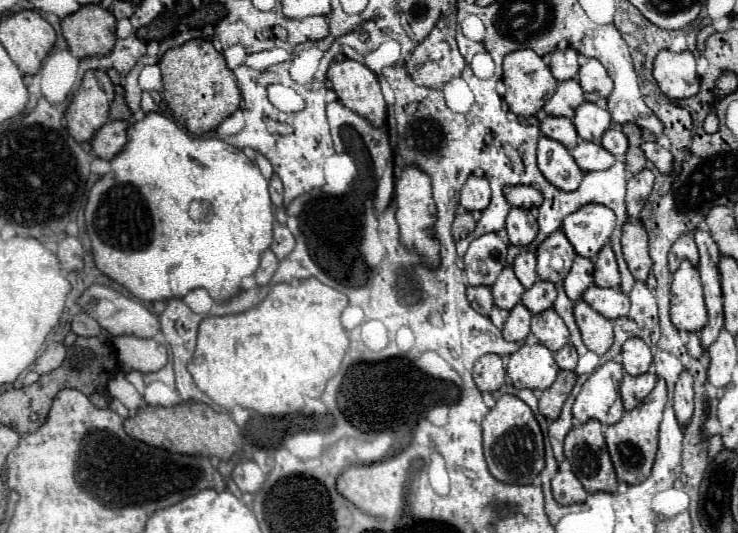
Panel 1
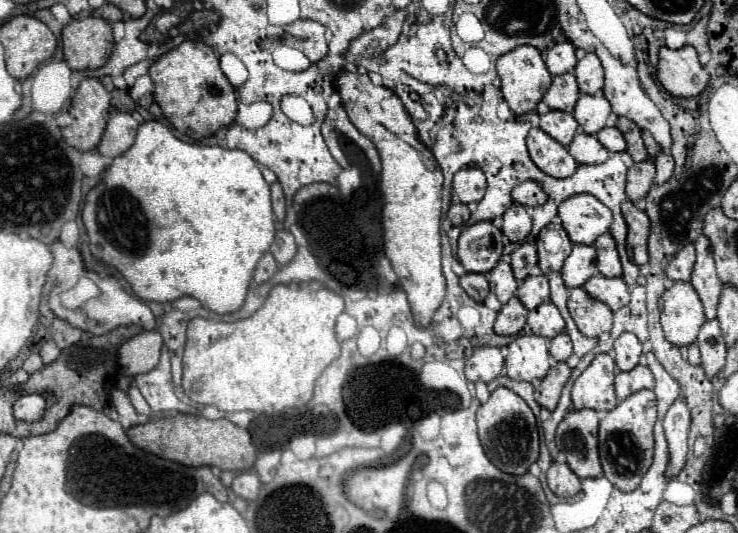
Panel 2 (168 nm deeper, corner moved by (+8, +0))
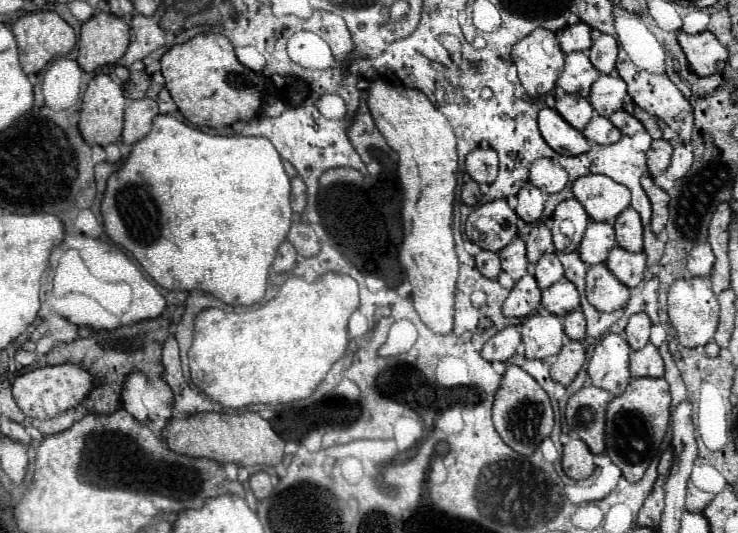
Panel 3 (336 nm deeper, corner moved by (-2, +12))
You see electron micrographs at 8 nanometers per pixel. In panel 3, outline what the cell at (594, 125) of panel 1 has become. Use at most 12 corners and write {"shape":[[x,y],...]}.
{"shape":[[601,74],[589,102],[601,116],[621,110],[627,84]]}

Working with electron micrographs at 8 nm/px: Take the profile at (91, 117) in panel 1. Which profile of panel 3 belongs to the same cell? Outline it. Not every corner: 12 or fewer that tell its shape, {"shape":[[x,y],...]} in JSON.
{"shape":[[107,74],[83,94],[79,130],[89,146],[119,142],[123,88]]}

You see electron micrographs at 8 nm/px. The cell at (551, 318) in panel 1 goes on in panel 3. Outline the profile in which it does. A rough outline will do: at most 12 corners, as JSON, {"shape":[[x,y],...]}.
{"shape":[[567,278],[543,290],[541,304],[563,318],[579,308],[579,292]]}

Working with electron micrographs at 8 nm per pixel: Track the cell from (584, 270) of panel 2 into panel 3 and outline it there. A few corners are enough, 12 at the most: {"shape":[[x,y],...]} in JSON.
{"shape":[[591,222],[579,254],[585,264],[601,264],[615,246],[609,222]]}

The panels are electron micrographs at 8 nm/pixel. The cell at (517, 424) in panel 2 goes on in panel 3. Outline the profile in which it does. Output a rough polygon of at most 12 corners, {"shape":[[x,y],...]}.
{"shape":[[507,364],[493,404],[503,442],[523,456],[555,420],[547,392]]}

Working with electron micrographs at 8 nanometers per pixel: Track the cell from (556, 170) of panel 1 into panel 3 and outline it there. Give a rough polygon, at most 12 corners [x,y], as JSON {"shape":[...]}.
{"shape":[[553,108],[539,112],[539,130],[557,154],[577,156],[589,140]]}

